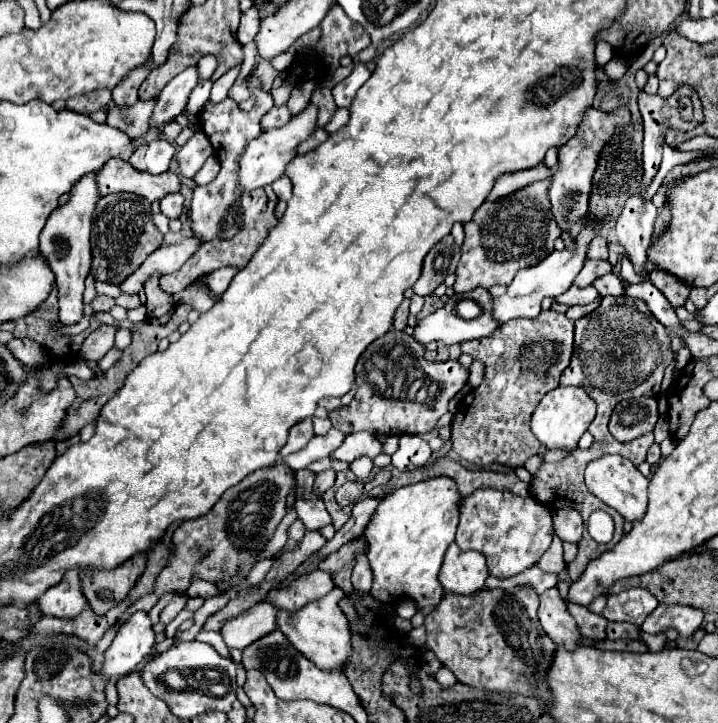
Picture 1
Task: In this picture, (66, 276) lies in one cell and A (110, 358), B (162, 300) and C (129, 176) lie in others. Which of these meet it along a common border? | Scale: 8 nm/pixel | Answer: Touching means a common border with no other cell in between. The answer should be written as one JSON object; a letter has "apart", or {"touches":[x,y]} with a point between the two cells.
{"A":"apart","B":"apart","C":{"touches":[96,185]}}

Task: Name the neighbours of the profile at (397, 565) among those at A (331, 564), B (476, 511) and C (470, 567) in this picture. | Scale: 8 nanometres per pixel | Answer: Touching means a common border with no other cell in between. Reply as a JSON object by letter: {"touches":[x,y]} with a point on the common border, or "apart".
{"A":{"touches":[363,544]},"B":{"touches":[458,519]},"C":{"touches":[440,568]}}

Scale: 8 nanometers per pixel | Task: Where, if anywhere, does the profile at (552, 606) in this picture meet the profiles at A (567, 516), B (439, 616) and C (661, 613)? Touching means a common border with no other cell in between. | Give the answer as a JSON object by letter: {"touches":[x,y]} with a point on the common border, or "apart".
{"A":"apart","B":{"touches":[542,626]},"C":"apart"}

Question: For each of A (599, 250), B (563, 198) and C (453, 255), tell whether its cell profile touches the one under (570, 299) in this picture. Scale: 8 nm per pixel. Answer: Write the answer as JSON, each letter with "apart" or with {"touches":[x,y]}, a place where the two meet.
{"A":"apart","B":"apart","C":"apart"}

